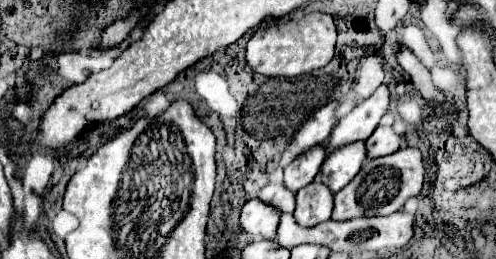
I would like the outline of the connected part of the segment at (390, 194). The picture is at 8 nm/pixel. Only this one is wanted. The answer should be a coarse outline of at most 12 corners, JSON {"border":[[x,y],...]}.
{"border":[[406,146],[366,160],[330,220],[394,214],[424,184]]}

